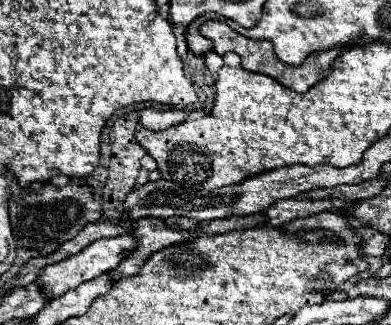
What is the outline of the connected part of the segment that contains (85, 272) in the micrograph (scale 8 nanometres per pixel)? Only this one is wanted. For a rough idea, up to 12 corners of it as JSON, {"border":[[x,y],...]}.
{"border":[[133,234],[101,238],[41,270],[47,296],[117,268],[137,248]]}

